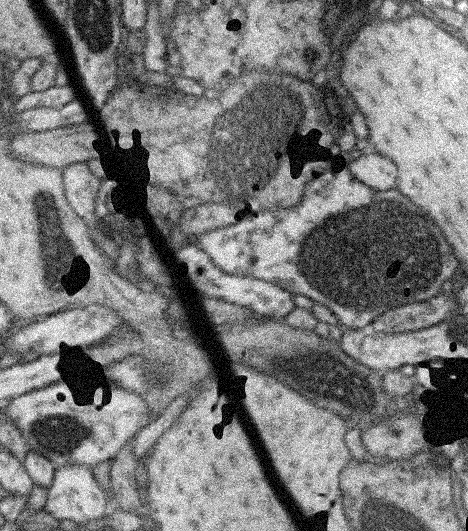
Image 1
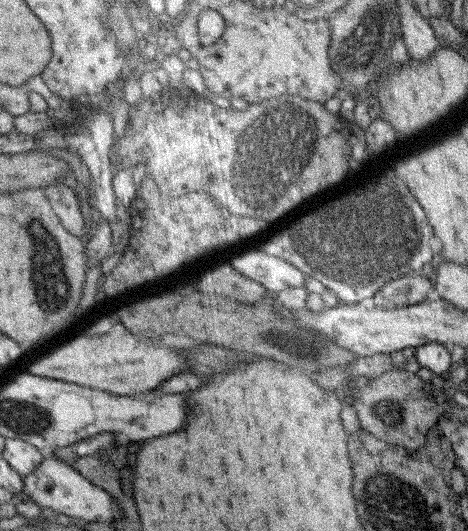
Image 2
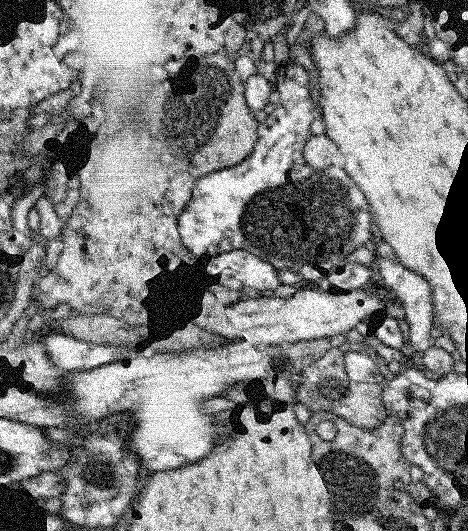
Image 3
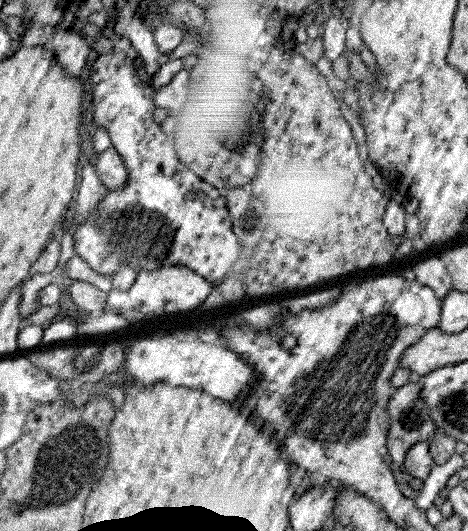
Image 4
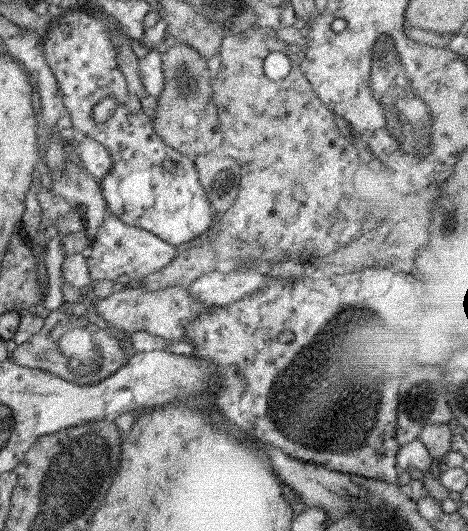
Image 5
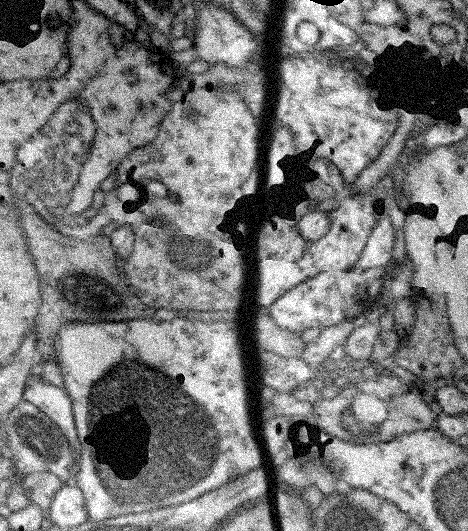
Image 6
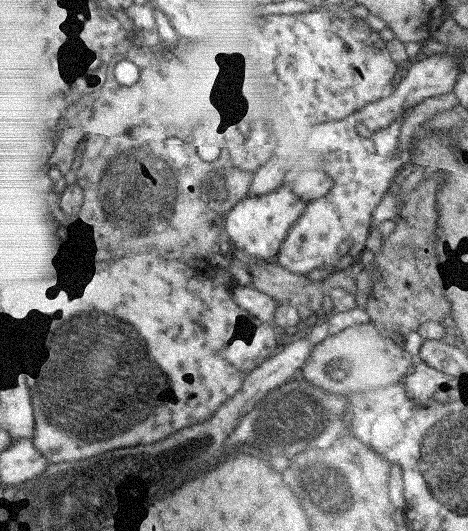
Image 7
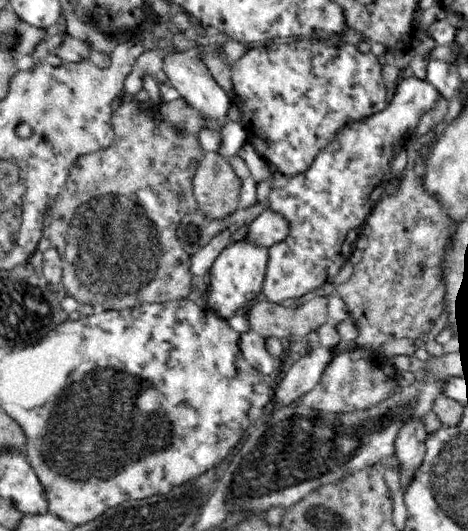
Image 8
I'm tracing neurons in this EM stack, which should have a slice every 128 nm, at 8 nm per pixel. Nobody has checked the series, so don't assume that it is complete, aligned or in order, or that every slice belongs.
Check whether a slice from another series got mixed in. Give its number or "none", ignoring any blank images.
none

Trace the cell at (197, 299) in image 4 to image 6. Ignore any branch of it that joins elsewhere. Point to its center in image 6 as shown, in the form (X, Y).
(344, 292)

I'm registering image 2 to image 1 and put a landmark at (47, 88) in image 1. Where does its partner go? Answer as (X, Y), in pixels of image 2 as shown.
(36, 113)

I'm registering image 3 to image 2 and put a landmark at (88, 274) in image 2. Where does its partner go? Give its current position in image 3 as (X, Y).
(35, 271)

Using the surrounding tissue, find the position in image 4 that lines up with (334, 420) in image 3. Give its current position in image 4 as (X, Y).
(74, 396)

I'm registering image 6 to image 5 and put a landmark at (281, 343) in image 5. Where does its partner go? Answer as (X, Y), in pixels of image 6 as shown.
(206, 397)

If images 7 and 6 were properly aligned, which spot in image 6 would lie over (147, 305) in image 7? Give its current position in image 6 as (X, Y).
(203, 356)

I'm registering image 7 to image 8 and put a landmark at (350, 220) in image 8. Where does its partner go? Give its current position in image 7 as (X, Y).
(375, 191)

